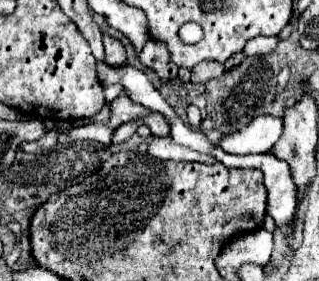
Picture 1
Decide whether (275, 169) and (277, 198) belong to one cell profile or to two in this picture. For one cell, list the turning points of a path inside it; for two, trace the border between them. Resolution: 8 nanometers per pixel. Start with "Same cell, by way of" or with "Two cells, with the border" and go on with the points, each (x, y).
Same cell, by way of (284, 174)

